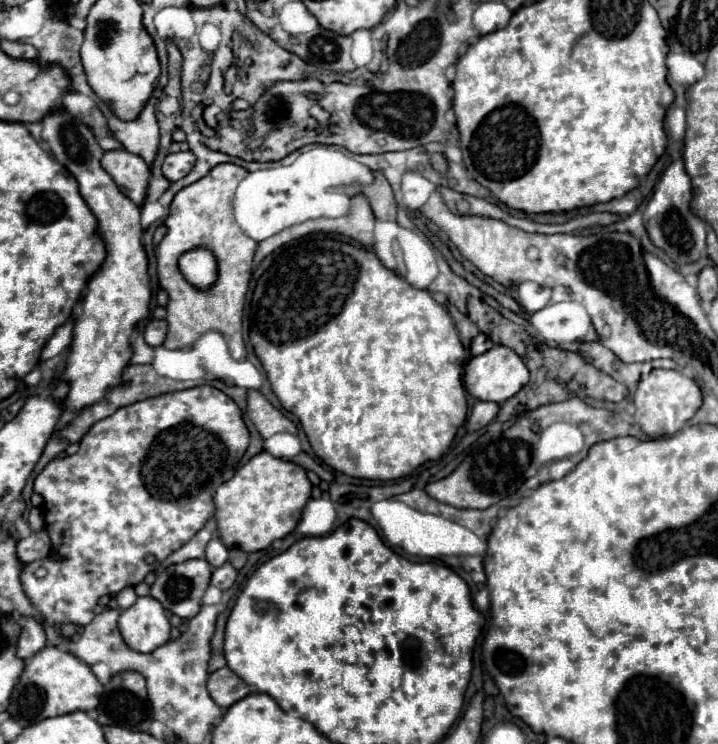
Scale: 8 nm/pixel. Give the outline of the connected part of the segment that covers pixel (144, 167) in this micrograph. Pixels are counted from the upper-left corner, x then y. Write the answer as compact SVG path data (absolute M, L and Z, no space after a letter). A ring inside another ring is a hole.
M124 148L108 150L102 156L102 168L114 178L122 194L126 194L134 204L140 206L146 200L150 168L140 156Z

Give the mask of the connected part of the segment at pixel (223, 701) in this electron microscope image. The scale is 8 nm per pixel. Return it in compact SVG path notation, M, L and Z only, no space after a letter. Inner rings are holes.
M220 668L208 676L208 692L220 708L230 708L232 704L248 696L252 690L230 668Z

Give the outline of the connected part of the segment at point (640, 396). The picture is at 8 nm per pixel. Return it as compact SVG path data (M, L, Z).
M652 370L648 376L640 380L638 390L634 394L634 406L636 406L634 420L650 438L672 436L702 406L702 394L700 394L698 384L692 378L676 370Z

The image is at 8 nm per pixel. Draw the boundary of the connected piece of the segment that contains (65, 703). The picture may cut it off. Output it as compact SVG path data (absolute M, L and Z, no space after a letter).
M46 646L38 654L34 654L32 660L26 664L20 682L12 692L8 712L20 722L20 726L30 726L44 718L68 714L74 710L82 710L82 712L94 710L100 702L102 692L104 686L94 676L88 664L84 664L80 658L72 656L70 652L62 652L56 646Z

